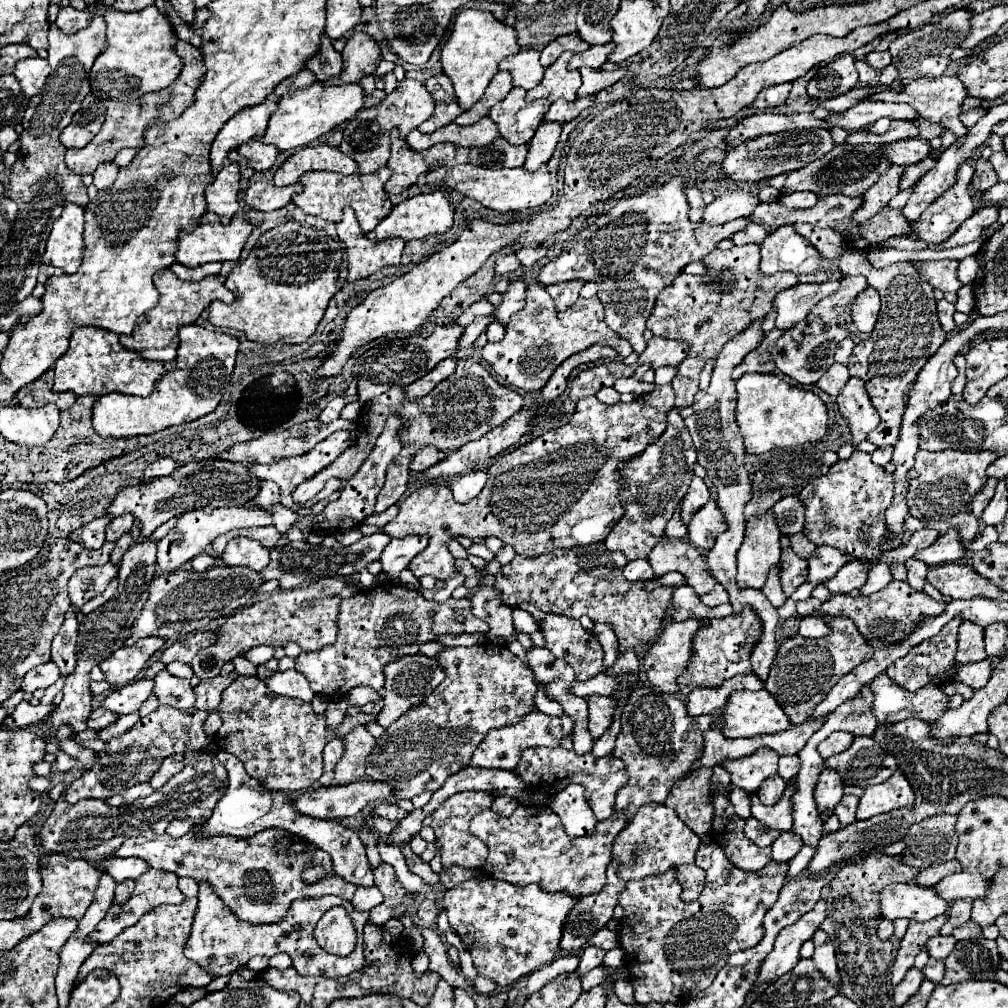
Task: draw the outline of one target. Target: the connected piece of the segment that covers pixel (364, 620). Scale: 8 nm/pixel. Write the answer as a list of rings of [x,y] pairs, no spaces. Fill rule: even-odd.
[[[384,581],[374,589],[366,589],[356,593],[350,599],[344,599],[340,603],[340,613],[338,613],[338,637],[334,645],[322,647],[318,651],[302,651],[296,659],[296,671],[300,671],[314,693],[326,695],[326,697],[344,697],[352,687],[358,685],[370,685],[372,689],[380,691],[384,687],[384,665],[388,661],[394,661],[396,657],[404,657],[404,655],[416,655],[418,647],[422,643],[432,641],[436,635],[442,633],[488,633],[488,625],[484,625],[484,621],[480,621],[478,617],[474,617],[471,612],[471,602],[467,598],[455,600],[452,598],[452,606],[446,603],[436,603],[436,601],[428,601],[422,597],[422,593],[406,589],[404,585],[398,585],[394,581]],[[463,616],[464,623],[458,623],[456,617]]]

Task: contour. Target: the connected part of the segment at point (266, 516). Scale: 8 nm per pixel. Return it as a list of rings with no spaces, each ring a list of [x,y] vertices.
[[[242,505],[242,507],[200,507],[200,509],[192,509],[184,515],[178,517],[176,527],[158,541],[158,567],[162,571],[176,571],[182,565],[186,565],[188,561],[192,561],[196,555],[204,553],[212,541],[222,535],[228,533],[232,529],[242,529],[242,527],[268,527],[272,525],[272,515],[258,507],[258,505]]]

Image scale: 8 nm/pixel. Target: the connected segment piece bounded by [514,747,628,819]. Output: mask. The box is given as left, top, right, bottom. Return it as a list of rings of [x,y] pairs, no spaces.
[[[548,747],[524,749],[514,773],[520,775],[520,779],[526,783],[526,787],[532,793],[554,795],[554,793],[566,789],[570,783],[580,783],[586,791],[586,801],[588,801],[590,809],[594,811],[596,819],[606,819],[612,815],[614,797],[616,797],[618,789],[622,789],[628,783],[628,773],[626,773],[624,761],[620,761],[618,757],[608,755],[608,757],[598,759],[592,753],[578,755],[574,749],[568,751],[562,747],[558,747],[558,749],[548,749]]]

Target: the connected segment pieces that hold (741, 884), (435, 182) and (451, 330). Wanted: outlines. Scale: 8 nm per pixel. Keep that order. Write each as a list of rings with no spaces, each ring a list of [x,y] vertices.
[[[702,843],[696,851],[696,865],[706,871],[706,887],[694,903],[684,903],[680,899],[682,887],[680,883],[672,881],[672,871],[664,873],[664,877],[644,877],[640,881],[628,881],[626,889],[620,895],[620,905],[624,907],[626,915],[620,921],[620,947],[624,949],[624,967],[630,973],[630,983],[634,985],[634,997],[638,1003],[676,1003],[684,1005],[696,993],[704,991],[712,985],[716,973],[724,967],[726,959],[742,949],[750,949],[760,943],[764,937],[762,919],[766,911],[774,905],[784,881],[788,865],[780,865],[770,861],[764,869],[756,873],[744,873],[736,869],[724,851],[716,843]]]
[[[470,163],[466,165],[454,165],[454,167],[438,167],[432,173],[426,173],[426,185],[428,187],[440,187],[446,185],[450,189],[460,191],[462,195],[476,199],[478,203],[482,203],[488,209],[494,209],[498,213],[508,213],[508,211],[522,211],[528,207],[538,207],[544,205],[550,195],[552,195],[552,187],[550,187],[550,177],[548,177],[548,167],[542,165],[538,171],[530,173],[524,167],[516,167],[516,169],[486,169],[486,167],[474,167]]]
[[[450,325],[450,327],[438,327],[430,337],[412,335],[406,339],[392,339],[392,341],[382,339],[382,341],[374,341],[366,345],[364,349],[360,349],[358,357],[352,357],[360,402],[348,403],[342,410],[340,418],[355,421],[363,407],[361,403],[366,403],[372,397],[386,393],[390,387],[406,387],[418,381],[420,377],[424,377],[428,371],[432,371],[434,365],[440,363],[442,359],[454,357],[458,353],[458,341],[462,333],[464,333],[464,327]]]

